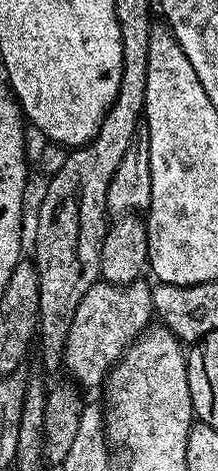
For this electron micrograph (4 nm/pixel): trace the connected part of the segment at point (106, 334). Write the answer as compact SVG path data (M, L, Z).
M147 279L132 284L106 284L97 282L86 290L86 298L78 305L74 322L70 322L70 338L66 338L63 367L81 389L95 384L103 385L112 368L120 363L128 345L149 327L153 319L152 288Z

